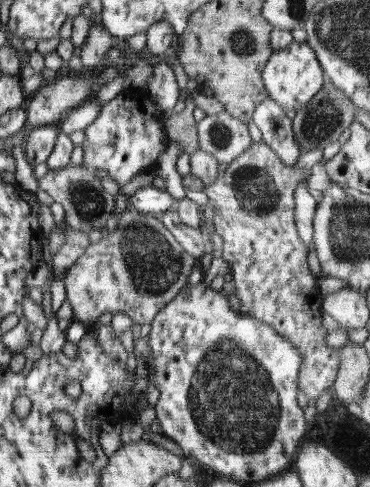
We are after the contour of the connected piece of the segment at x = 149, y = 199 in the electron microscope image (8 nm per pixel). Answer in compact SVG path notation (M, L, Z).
M150 185L139 188L129 197L128 204L138 212L160 217L164 212L174 209L174 198L168 190Z

